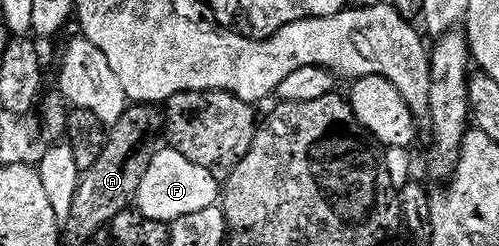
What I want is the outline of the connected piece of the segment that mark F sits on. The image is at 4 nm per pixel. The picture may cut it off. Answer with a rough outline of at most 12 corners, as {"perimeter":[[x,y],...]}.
{"perimeter":[[159,149],[136,209],[172,224],[212,208],[219,179]]}

